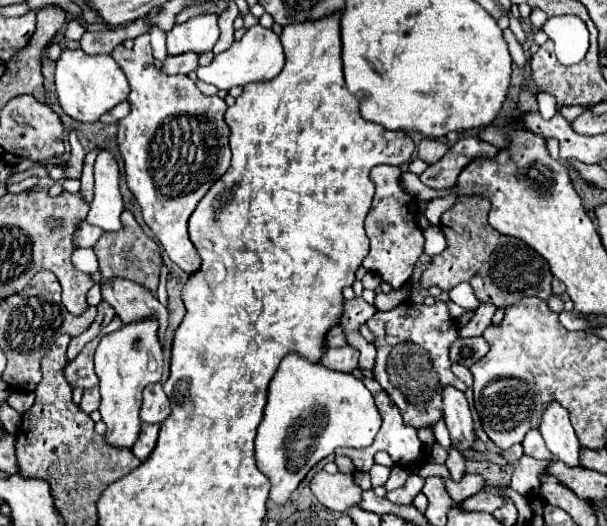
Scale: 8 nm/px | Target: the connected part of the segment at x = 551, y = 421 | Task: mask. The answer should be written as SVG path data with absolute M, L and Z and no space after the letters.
M551 400L541 416L539 432L549 448L549 452L563 460L567 466L579 466L579 450L581 444L573 432L573 426L569 422L569 412L557 404L557 400Z

